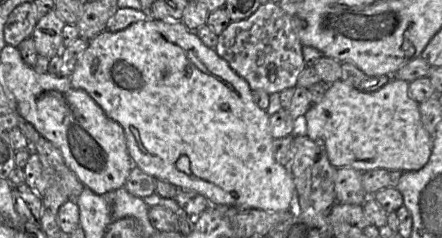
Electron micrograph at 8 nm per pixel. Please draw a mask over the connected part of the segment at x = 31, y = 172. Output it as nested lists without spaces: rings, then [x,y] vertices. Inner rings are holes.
[[[37,153],[30,154],[24,173],[25,184],[41,197],[51,184],[61,184],[69,200],[76,200],[85,188],[66,164],[51,167],[45,158]]]

